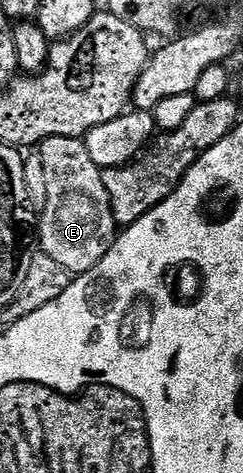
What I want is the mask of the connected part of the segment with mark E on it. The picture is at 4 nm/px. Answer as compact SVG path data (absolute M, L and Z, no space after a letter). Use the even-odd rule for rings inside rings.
M50 137L45 139L37 149L41 163L45 163L45 191L47 203L42 206L37 217L37 245L46 252L54 262L67 269L69 274L78 275L89 271L111 250L111 244L117 236L117 226L109 203L109 191L105 191L103 170L89 159L85 143L78 137Z

